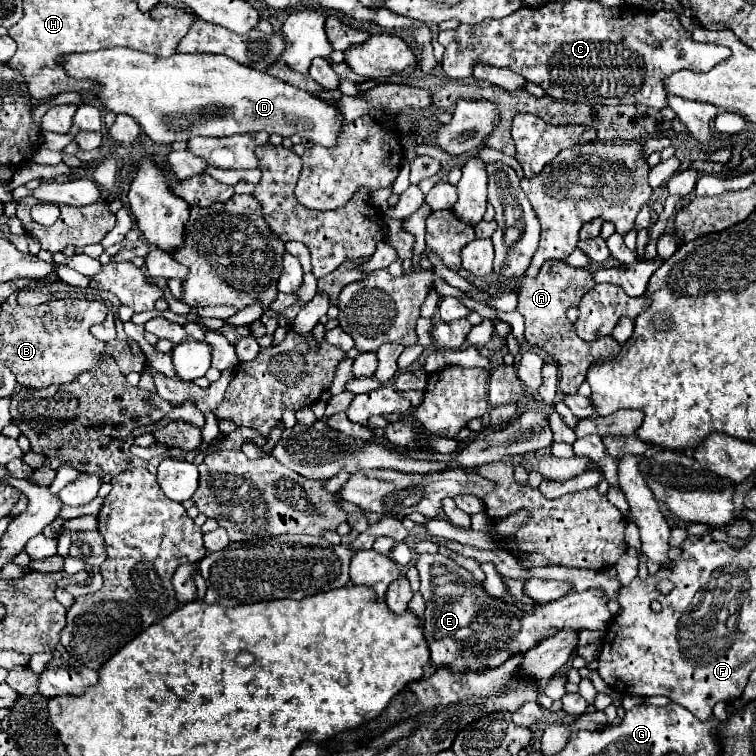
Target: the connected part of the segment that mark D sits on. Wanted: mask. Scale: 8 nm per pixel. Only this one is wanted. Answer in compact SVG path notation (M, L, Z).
M106 48L66 56L62 66L78 80L88 78L102 84L98 96L104 106L114 114L132 116L158 144L194 136L234 136L264 130L282 138L298 134L322 146L336 146L344 128L340 108L332 102L260 70L246 68L222 54L172 54L158 58L132 48Z

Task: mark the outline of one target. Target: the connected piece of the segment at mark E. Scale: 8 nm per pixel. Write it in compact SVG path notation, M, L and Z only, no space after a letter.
M420 554L420 556L416 558L416 568L418 568L418 572L420 572L420 592L422 592L424 600L426 600L424 638L426 638L428 648L430 648L430 664L432 664L432 668L436 668L436 670L438 670L438 668L448 668L450 672L484 672L484 670L492 670L492 668L502 666L502 662L510 660L514 654L524 654L526 650L530 650L530 648L532 648L534 644L538 644L552 628L556 628L556 630L578 630L578 632L580 632L580 630L606 630L608 624L610 624L610 618L612 618L612 614L610 614L608 608L606 608L608 598L604 596L604 592L602 592L600 588L590 588L590 590L580 592L580 594L578 594L578 592L570 592L570 594L566 594L566 596L560 598L560 600L554 600L554 602L548 602L548 604L536 604L534 608L530 608L530 606L518 606L518 604L514 604L514 602L504 602L504 600L500 600L500 598L490 596L490 594L484 590L484 586L482 586L480 582L476 582L474 576L472 576L466 568L458 566L454 560L442 556L442 554Z

